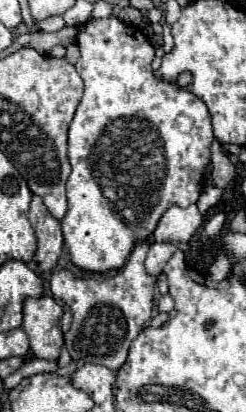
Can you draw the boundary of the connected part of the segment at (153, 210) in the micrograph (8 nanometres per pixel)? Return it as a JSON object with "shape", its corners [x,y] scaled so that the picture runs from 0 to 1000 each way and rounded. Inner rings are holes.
{"shape":[[[472,39],[415,44],[415,49],[366,49],[341,63],[333,83],[317,87],[317,107],[333,117],[333,136],[309,150],[309,170],[341,194],[341,233],[309,262],[309,277],[301,277],[301,291],[293,291],[285,320],[276,320],[276,369],[285,369],[293,422],[268,447],[276,519],[252,534],[252,568],[260,568],[260,592],[276,602],[285,631],[317,650],[333,650],[350,660],[439,660],[439,655],[496,650],[512,641],[537,602],[561,587],[585,587],[618,573],[642,534],[683,510],[683,500],[715,495],[732,505],[756,505],[756,500],[805,490],[805,476],[821,471],[829,417],[837,417],[837,403],[854,398],[854,350],[870,340],[870,325],[862,325],[862,301],[854,301],[854,272],[805,233],[789,233],[780,223],[764,223],[748,214],[715,214],[707,204],[667,204],[642,189],[626,189],[618,165],[610,165],[610,150],[626,146],[626,112],[561,68],[528,68],[520,58],[496,58]]]}

